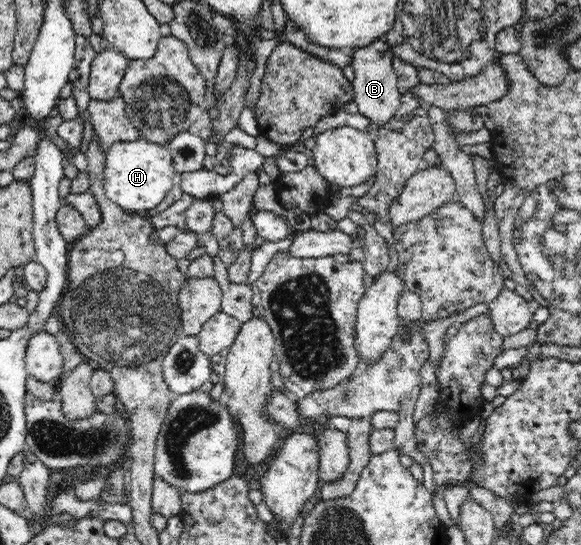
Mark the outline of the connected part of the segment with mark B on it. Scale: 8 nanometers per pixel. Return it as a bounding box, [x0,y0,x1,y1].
[352,41,403,129]

